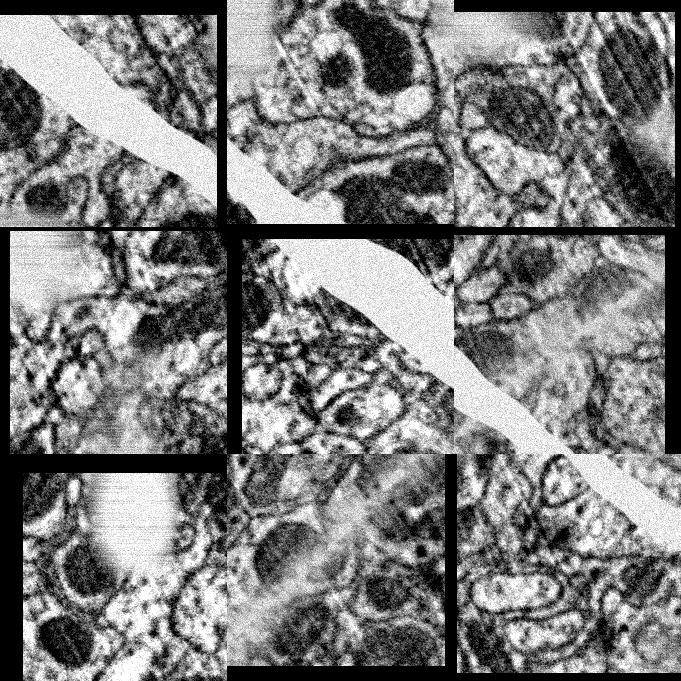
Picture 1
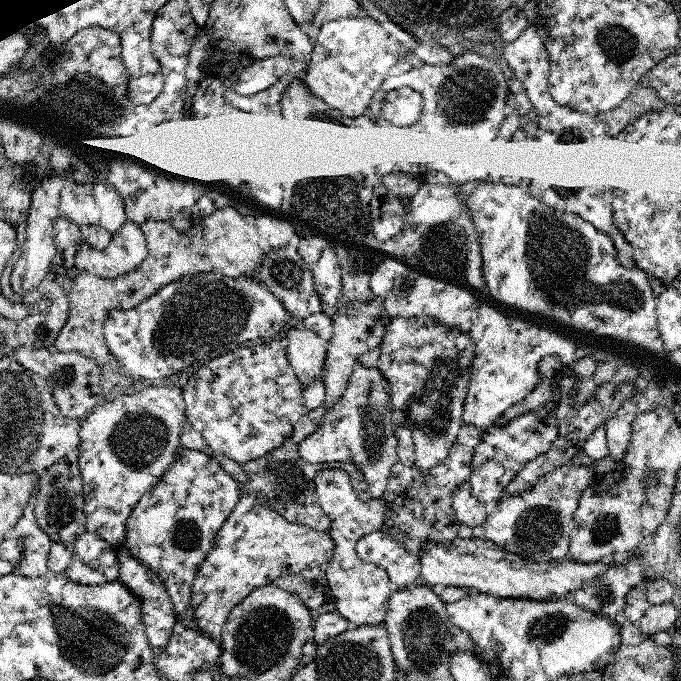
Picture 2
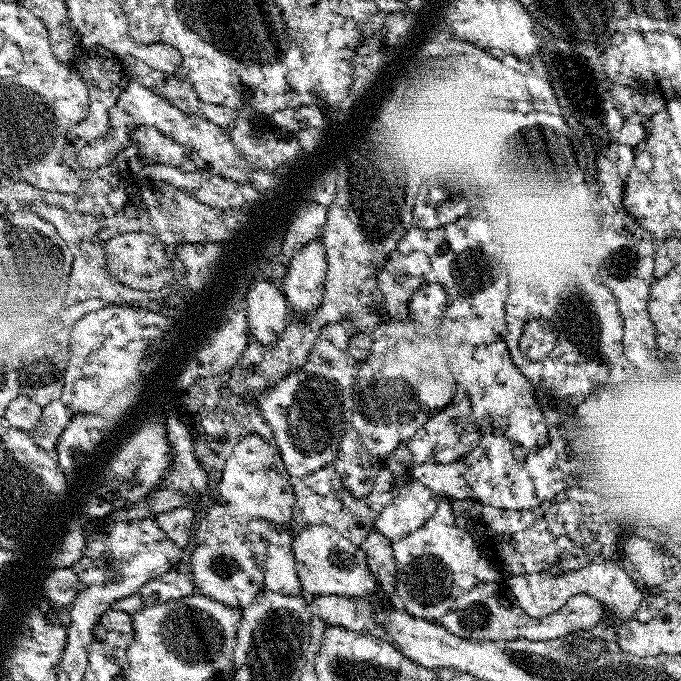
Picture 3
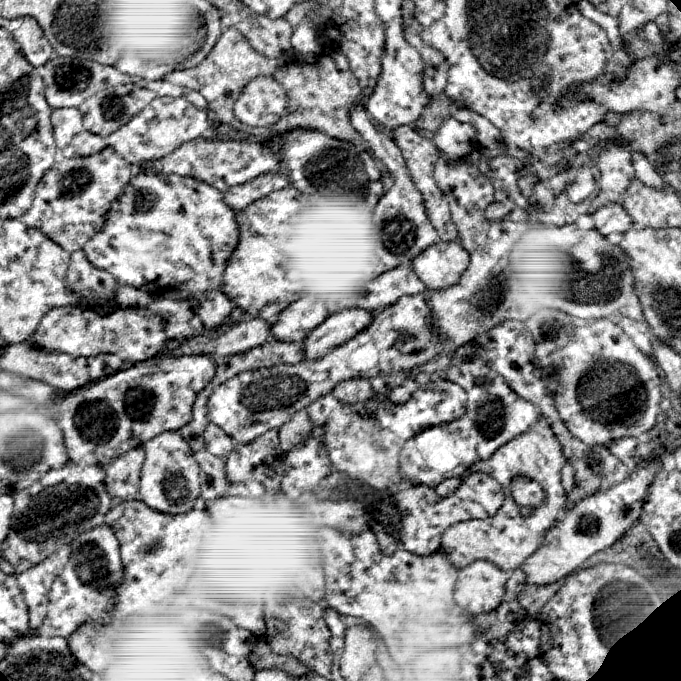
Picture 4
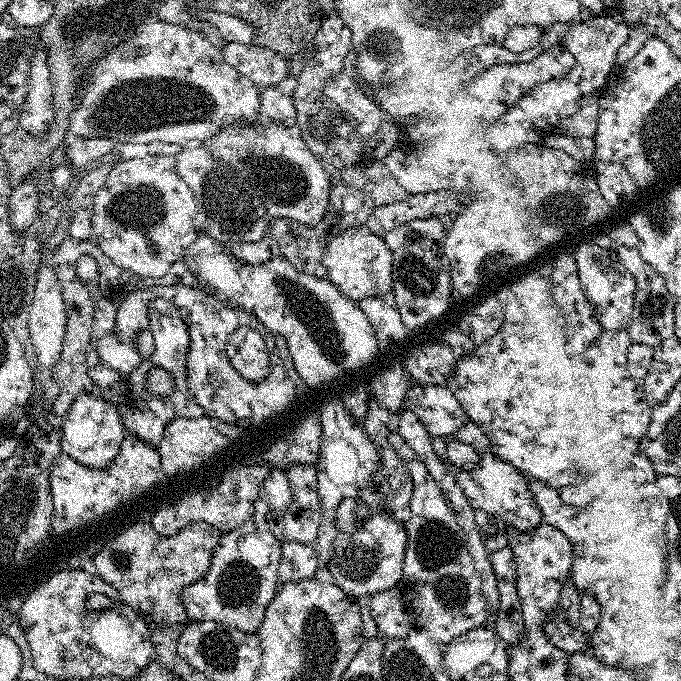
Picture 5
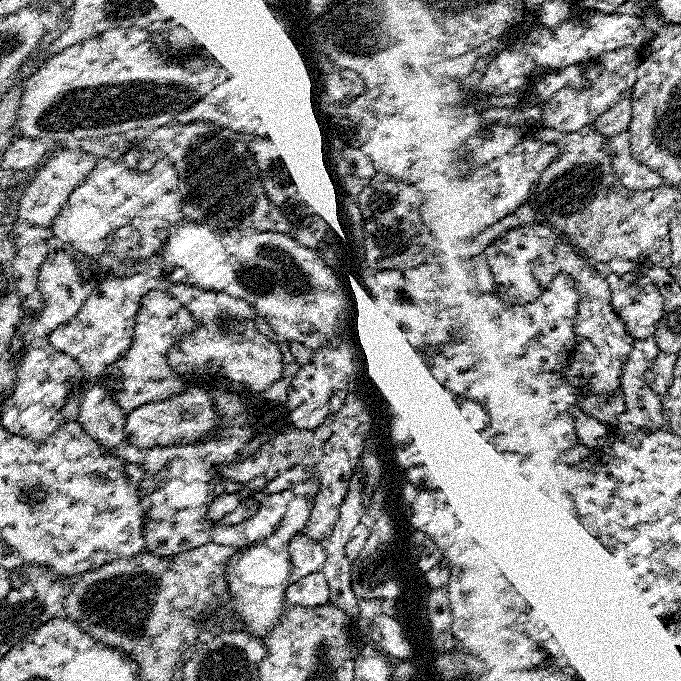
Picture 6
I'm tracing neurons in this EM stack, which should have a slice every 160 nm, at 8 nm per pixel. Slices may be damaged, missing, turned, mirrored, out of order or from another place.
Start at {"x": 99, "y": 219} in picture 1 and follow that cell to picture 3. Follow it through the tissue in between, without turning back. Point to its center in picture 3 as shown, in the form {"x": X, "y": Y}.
{"x": 488, "y": 612}

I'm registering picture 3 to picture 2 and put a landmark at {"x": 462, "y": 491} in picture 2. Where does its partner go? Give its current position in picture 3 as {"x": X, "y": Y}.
{"x": 378, "y": 513}

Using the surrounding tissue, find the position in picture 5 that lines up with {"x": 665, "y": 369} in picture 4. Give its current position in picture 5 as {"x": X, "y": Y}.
{"x": 120, "y": 152}

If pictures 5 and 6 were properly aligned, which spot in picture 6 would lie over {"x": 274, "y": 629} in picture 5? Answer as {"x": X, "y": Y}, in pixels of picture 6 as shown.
{"x": 279, "y": 639}

